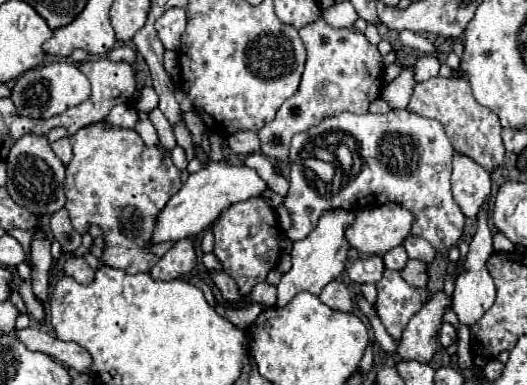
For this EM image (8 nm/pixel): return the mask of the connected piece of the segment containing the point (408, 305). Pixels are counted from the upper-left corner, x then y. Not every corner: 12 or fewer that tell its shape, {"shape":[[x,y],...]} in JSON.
{"shape":[[396,270],[376,282],[376,312],[400,340],[430,292]]}

